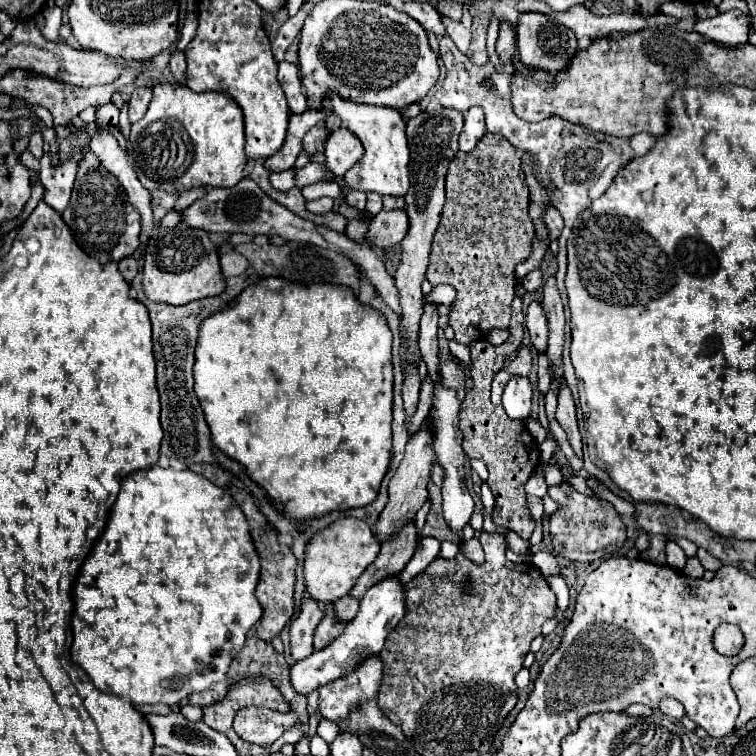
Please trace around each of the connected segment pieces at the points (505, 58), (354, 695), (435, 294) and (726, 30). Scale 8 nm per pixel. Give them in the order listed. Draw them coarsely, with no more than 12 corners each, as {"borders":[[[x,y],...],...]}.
{"borders":[[[502,23],[496,53],[504,65],[516,55],[516,35]],[[380,655],[318,687],[320,713],[342,721],[374,699],[384,677]],[[436,285],[424,295],[424,305],[438,301],[448,303],[446,297],[456,299],[452,285]],[[738,9],[698,19],[694,31],[728,47],[748,41],[750,17]]]}

